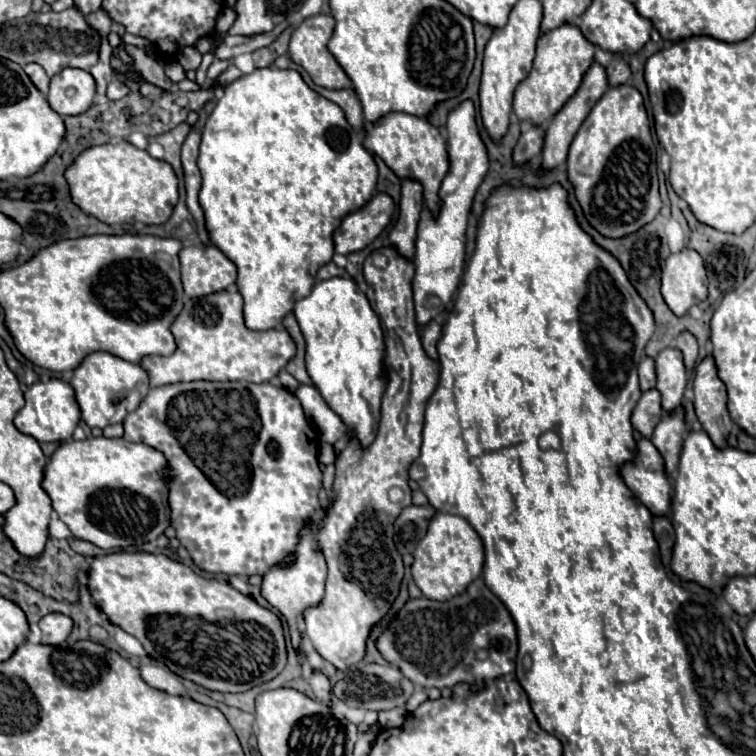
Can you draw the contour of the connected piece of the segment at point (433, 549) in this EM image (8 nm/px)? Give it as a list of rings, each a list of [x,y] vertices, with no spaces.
[[[436,513],[430,521],[426,537],[418,543],[414,551],[414,565],[412,577],[416,585],[422,589],[424,597],[428,599],[452,599],[466,591],[468,583],[472,583],[484,567],[484,545],[470,523],[462,517]]]

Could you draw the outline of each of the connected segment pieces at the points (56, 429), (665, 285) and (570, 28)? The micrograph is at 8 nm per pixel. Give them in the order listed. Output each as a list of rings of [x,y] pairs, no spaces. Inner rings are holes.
[[[50,379],[50,381],[38,381],[30,385],[24,391],[26,405],[16,413],[14,425],[20,433],[34,437],[36,441],[66,441],[72,437],[78,421],[80,421],[80,409],[74,401],[74,389],[62,381],[62,379]]]
[[[684,249],[670,255],[662,267],[662,297],[676,317],[684,317],[692,305],[708,297],[708,277],[702,257]]]
[[[562,25],[540,37],[532,71],[514,93],[514,113],[518,121],[528,121],[534,127],[542,127],[546,121],[550,121],[564,107],[564,103],[568,103],[568,99],[580,89],[580,83],[592,63],[594,45],[584,39],[576,25]]]

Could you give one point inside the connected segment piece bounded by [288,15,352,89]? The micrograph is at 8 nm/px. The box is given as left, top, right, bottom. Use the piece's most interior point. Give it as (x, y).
(308, 48)

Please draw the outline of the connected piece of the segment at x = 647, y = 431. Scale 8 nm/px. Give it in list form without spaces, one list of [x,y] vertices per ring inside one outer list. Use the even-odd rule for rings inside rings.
[[[650,389],[650,391],[646,391],[642,397],[640,397],[640,401],[638,401],[638,405],[634,407],[634,411],[632,411],[632,427],[642,435],[642,437],[646,437],[646,439],[650,439],[652,437],[652,431],[654,431],[654,427],[660,423],[660,419],[662,419],[662,407],[660,407],[660,393],[656,391],[656,389]]]

